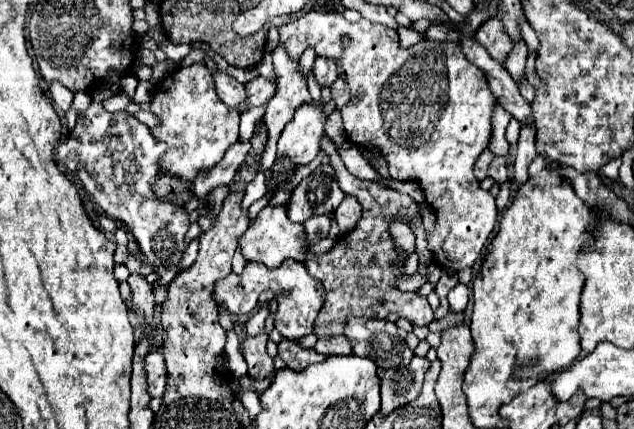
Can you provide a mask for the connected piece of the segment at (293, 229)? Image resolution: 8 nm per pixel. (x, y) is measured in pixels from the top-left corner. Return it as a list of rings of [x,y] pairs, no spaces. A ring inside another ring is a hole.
[[[267,205],[259,211],[259,215],[253,219],[253,225],[237,239],[239,249],[247,261],[259,261],[267,265],[269,269],[279,267],[285,259],[303,261],[307,247],[305,237],[301,235],[301,223],[289,221],[285,215],[285,205]]]

